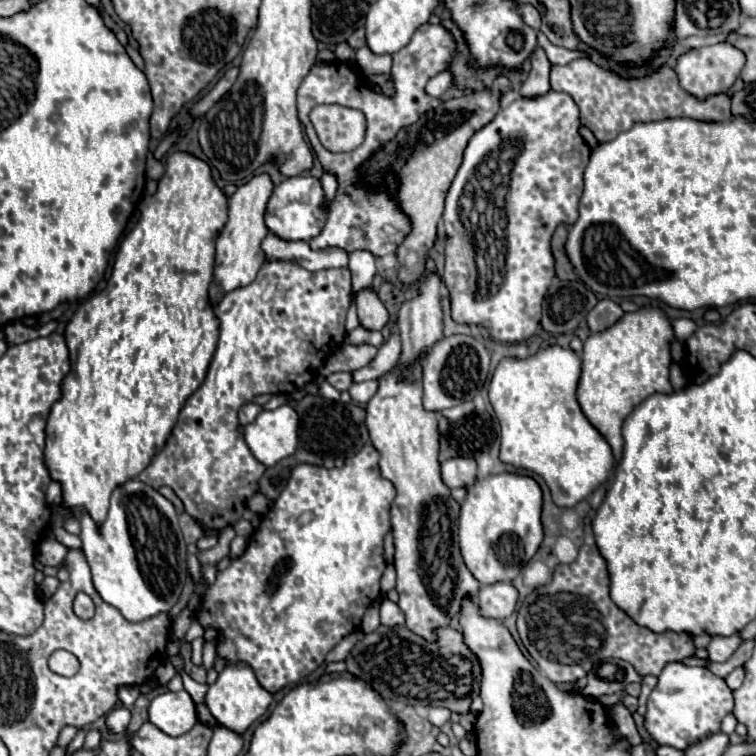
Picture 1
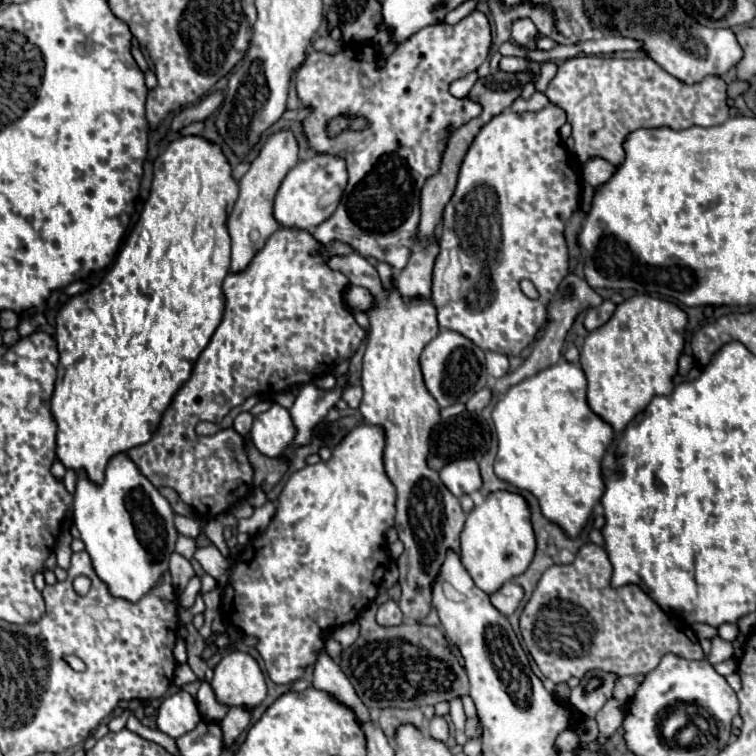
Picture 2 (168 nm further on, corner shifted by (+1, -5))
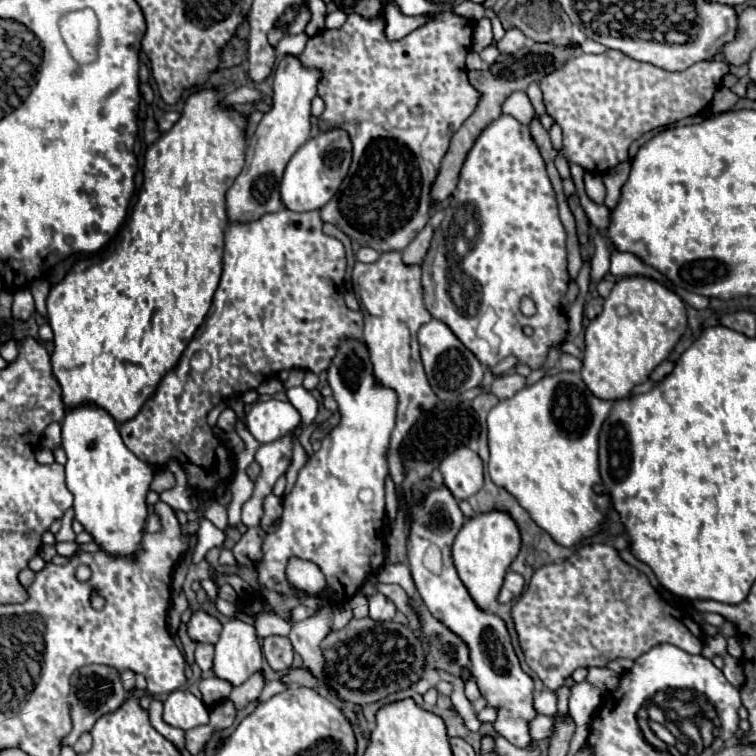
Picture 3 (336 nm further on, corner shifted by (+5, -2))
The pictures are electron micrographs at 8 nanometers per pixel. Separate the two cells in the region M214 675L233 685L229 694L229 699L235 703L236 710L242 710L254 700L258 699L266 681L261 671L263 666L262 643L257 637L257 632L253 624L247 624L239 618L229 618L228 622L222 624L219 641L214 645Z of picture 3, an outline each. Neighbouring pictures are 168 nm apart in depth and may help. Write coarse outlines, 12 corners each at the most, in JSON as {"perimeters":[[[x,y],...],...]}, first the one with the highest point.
{"perimeters":[[[229,618],[214,675],[240,686],[263,666],[253,624]],[[255,672],[233,687],[229,699],[236,710],[258,699],[265,684],[263,672]]]}

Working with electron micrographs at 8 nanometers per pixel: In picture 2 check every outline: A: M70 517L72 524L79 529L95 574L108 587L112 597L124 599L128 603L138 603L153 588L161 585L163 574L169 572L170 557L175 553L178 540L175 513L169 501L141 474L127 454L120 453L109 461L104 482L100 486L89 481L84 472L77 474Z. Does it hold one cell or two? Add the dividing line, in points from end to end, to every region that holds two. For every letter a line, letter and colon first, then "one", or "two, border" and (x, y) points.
A: one

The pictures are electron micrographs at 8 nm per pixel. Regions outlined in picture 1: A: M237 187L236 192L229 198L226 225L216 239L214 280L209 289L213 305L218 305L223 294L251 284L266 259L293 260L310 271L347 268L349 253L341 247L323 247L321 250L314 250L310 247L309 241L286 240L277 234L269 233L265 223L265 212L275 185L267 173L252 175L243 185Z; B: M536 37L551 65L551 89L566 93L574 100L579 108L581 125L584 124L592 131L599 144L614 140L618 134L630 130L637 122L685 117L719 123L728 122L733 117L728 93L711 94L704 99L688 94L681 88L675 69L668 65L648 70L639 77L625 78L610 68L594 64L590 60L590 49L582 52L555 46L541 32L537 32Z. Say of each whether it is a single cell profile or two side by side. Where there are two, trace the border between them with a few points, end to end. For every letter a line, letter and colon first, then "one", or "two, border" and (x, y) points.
A: two, border (269, 233), (263, 238), (260, 245), (267, 258)
B: two, border (589, 59), (581, 56), (562, 64), (551, 65)

